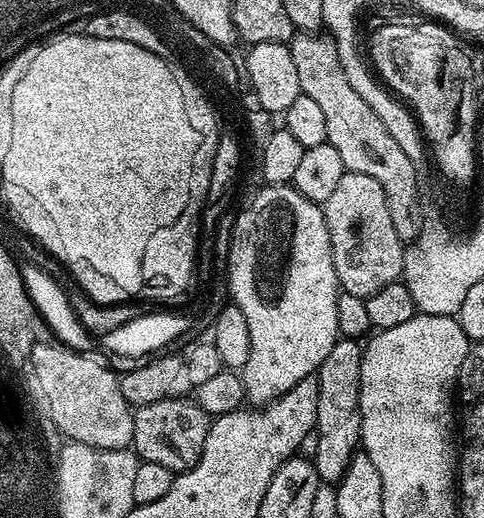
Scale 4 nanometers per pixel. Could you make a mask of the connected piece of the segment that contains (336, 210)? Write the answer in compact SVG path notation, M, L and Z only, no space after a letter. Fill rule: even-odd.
M345 173L339 185L332 190L332 195L322 205L322 214L328 227L328 239L332 243L332 263L336 267L336 279L341 292L351 293L360 298L376 295L388 283L399 280L402 276L403 238L399 237L396 227L392 227L392 214L388 211L388 199L384 187L376 183L369 175Z

